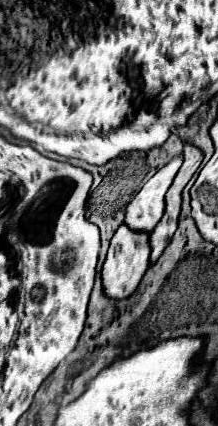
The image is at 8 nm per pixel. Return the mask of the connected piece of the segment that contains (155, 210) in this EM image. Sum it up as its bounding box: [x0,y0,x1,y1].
[125,157,183,233]

